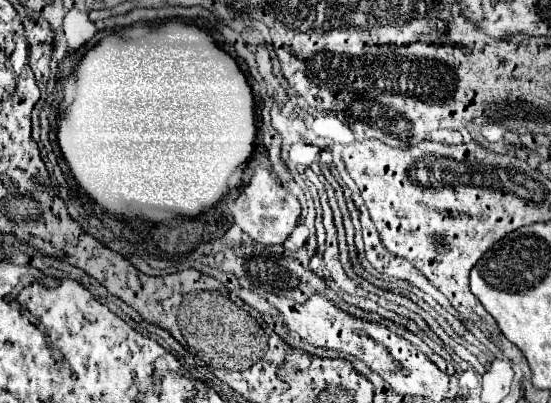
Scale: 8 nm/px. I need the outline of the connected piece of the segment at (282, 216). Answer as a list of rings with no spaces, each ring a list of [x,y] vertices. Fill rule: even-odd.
[[[259,166],[253,172],[251,182],[237,196],[237,200],[229,202],[229,212],[233,214],[233,222],[241,226],[241,230],[247,232],[255,242],[265,246],[275,246],[275,244],[283,244],[285,238],[297,226],[301,206],[299,206],[299,200],[291,192],[287,192],[267,168]]]

